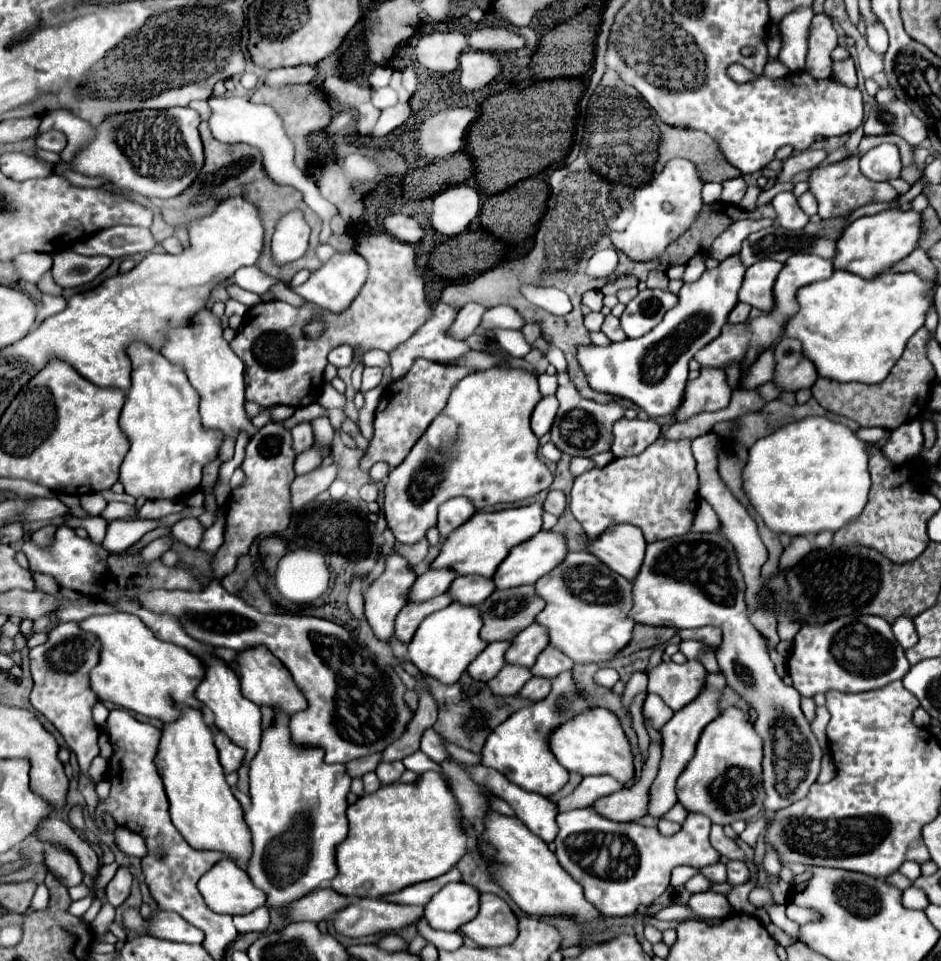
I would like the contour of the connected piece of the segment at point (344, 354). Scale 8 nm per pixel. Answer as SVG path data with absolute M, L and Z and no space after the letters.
M340 345L328 355L328 361L334 367L348 367L352 363L352 349L348 345Z

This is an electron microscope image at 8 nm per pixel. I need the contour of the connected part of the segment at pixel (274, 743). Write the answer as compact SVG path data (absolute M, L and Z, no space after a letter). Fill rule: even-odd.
M274 709L274 723L262 731L262 747L250 763L250 799L252 807L244 813L244 821L252 831L254 851L248 861L248 877L266 893L268 907L284 907L296 901L302 893L318 889L336 875L334 849L348 835L346 795L350 791L350 777L344 765L324 763L322 747L296 745L290 737L288 715Z

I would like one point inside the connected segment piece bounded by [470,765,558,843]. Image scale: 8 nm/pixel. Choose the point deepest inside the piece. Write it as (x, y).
(537, 812)

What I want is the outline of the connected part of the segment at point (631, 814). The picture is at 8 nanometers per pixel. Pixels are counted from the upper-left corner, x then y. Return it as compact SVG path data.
M650 741L648 747L648 761L644 765L642 777L636 785L626 787L618 793L612 793L608 797L600 797L592 803L592 809L612 821L634 821L646 815L646 803L648 803L648 789L658 773L658 761L660 761L660 743Z

